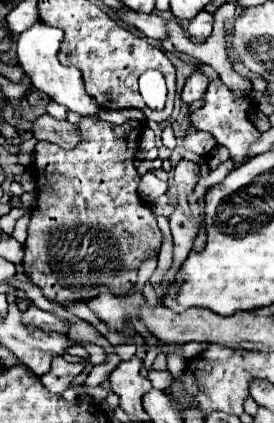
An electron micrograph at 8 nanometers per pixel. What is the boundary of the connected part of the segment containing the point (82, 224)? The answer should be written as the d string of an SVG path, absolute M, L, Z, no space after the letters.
M99 117L81 119L81 141L75 149L65 151L53 143L39 141L35 147L35 177L37 177L37 203L31 217L49 221L31 221L29 237L25 241L23 271L43 295L57 305L73 305L99 297L103 291L123 295L133 289L137 281L137 269L147 259L151 247L161 245L161 231L157 227L155 213L145 205L137 193L139 173L133 167L137 153L137 139L141 133L139 121L127 121L125 125L111 125Z

